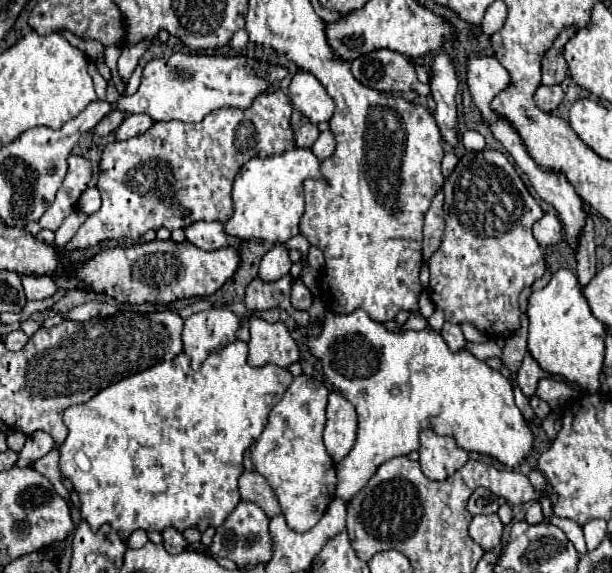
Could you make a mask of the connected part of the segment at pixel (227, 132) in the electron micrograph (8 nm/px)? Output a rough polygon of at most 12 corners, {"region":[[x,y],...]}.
{"region":[[263,91],[109,143],[103,205],[59,253],[225,223],[253,157],[295,147]]}

